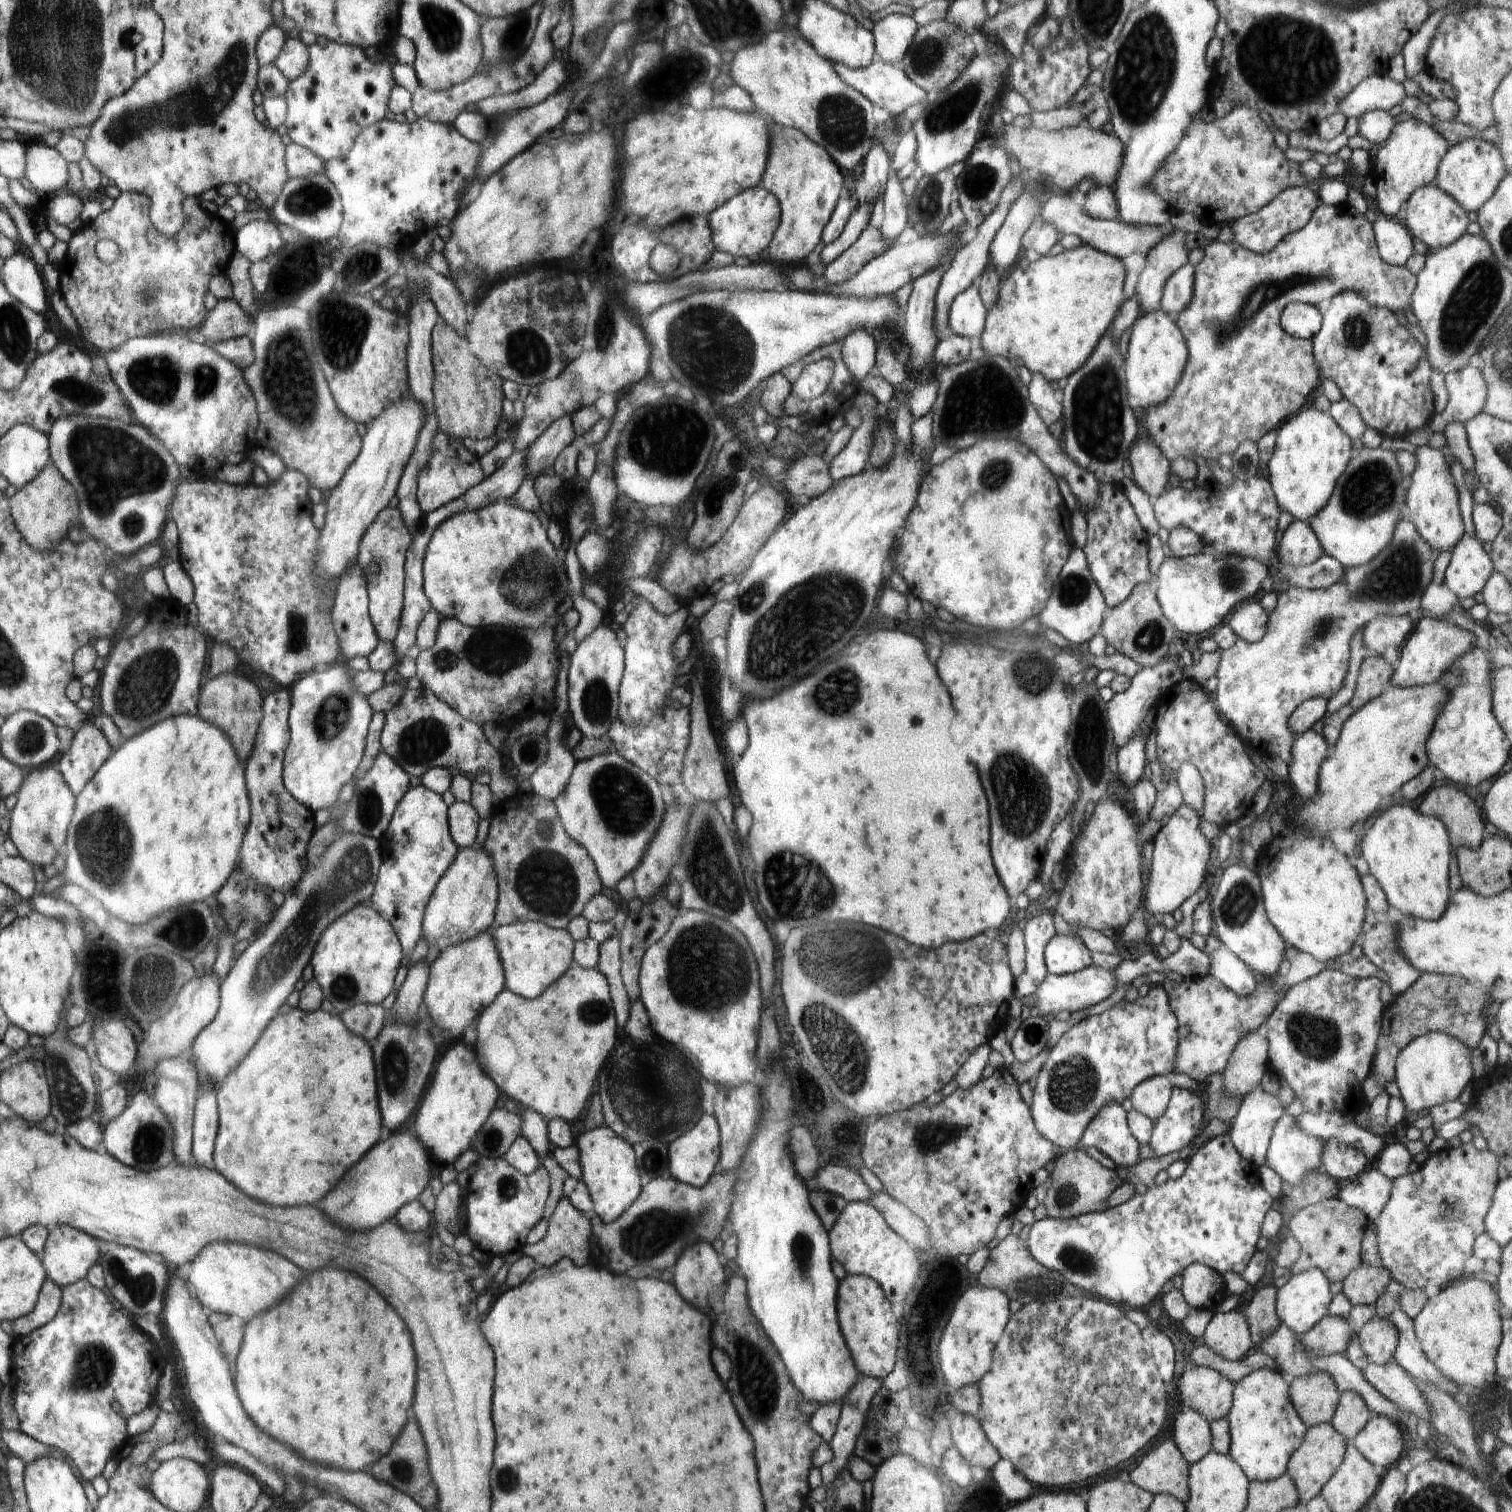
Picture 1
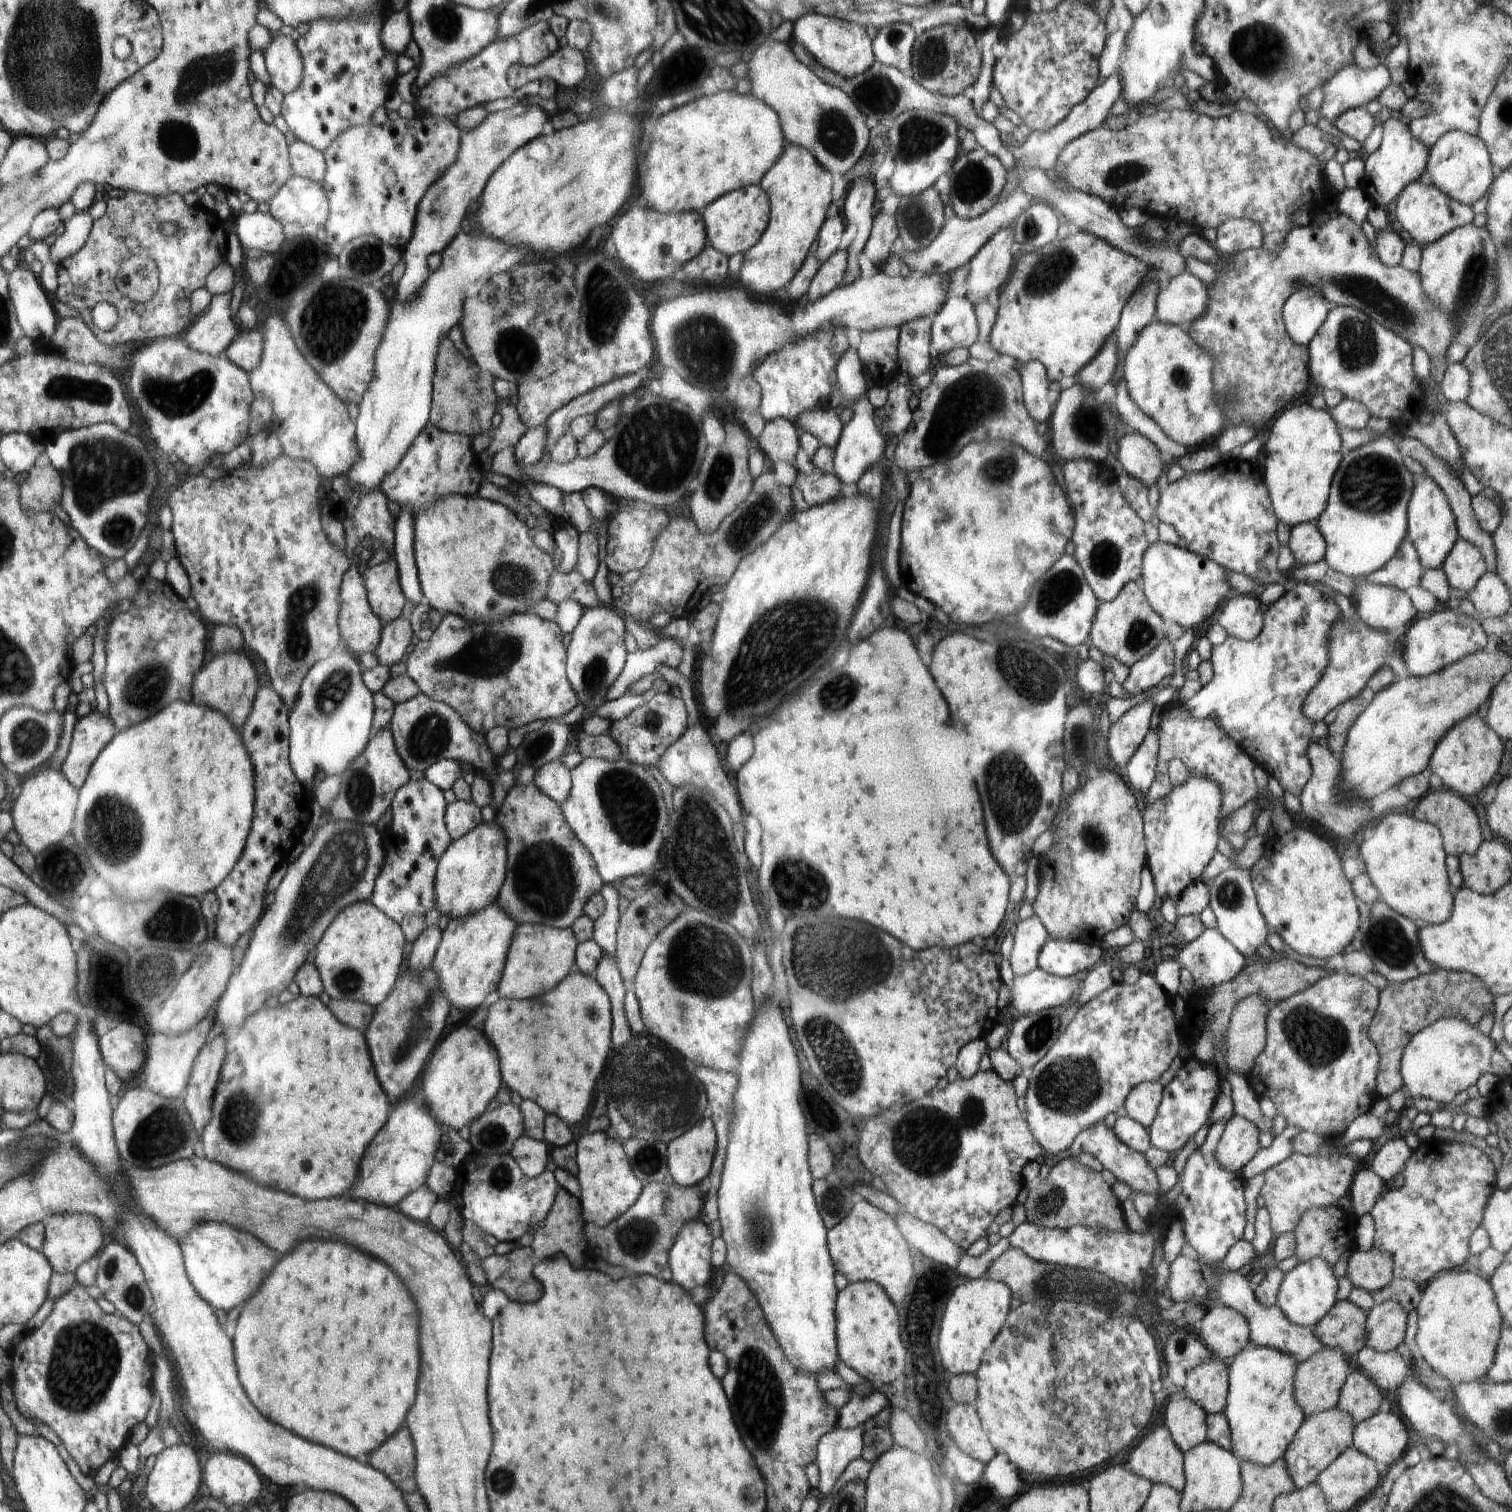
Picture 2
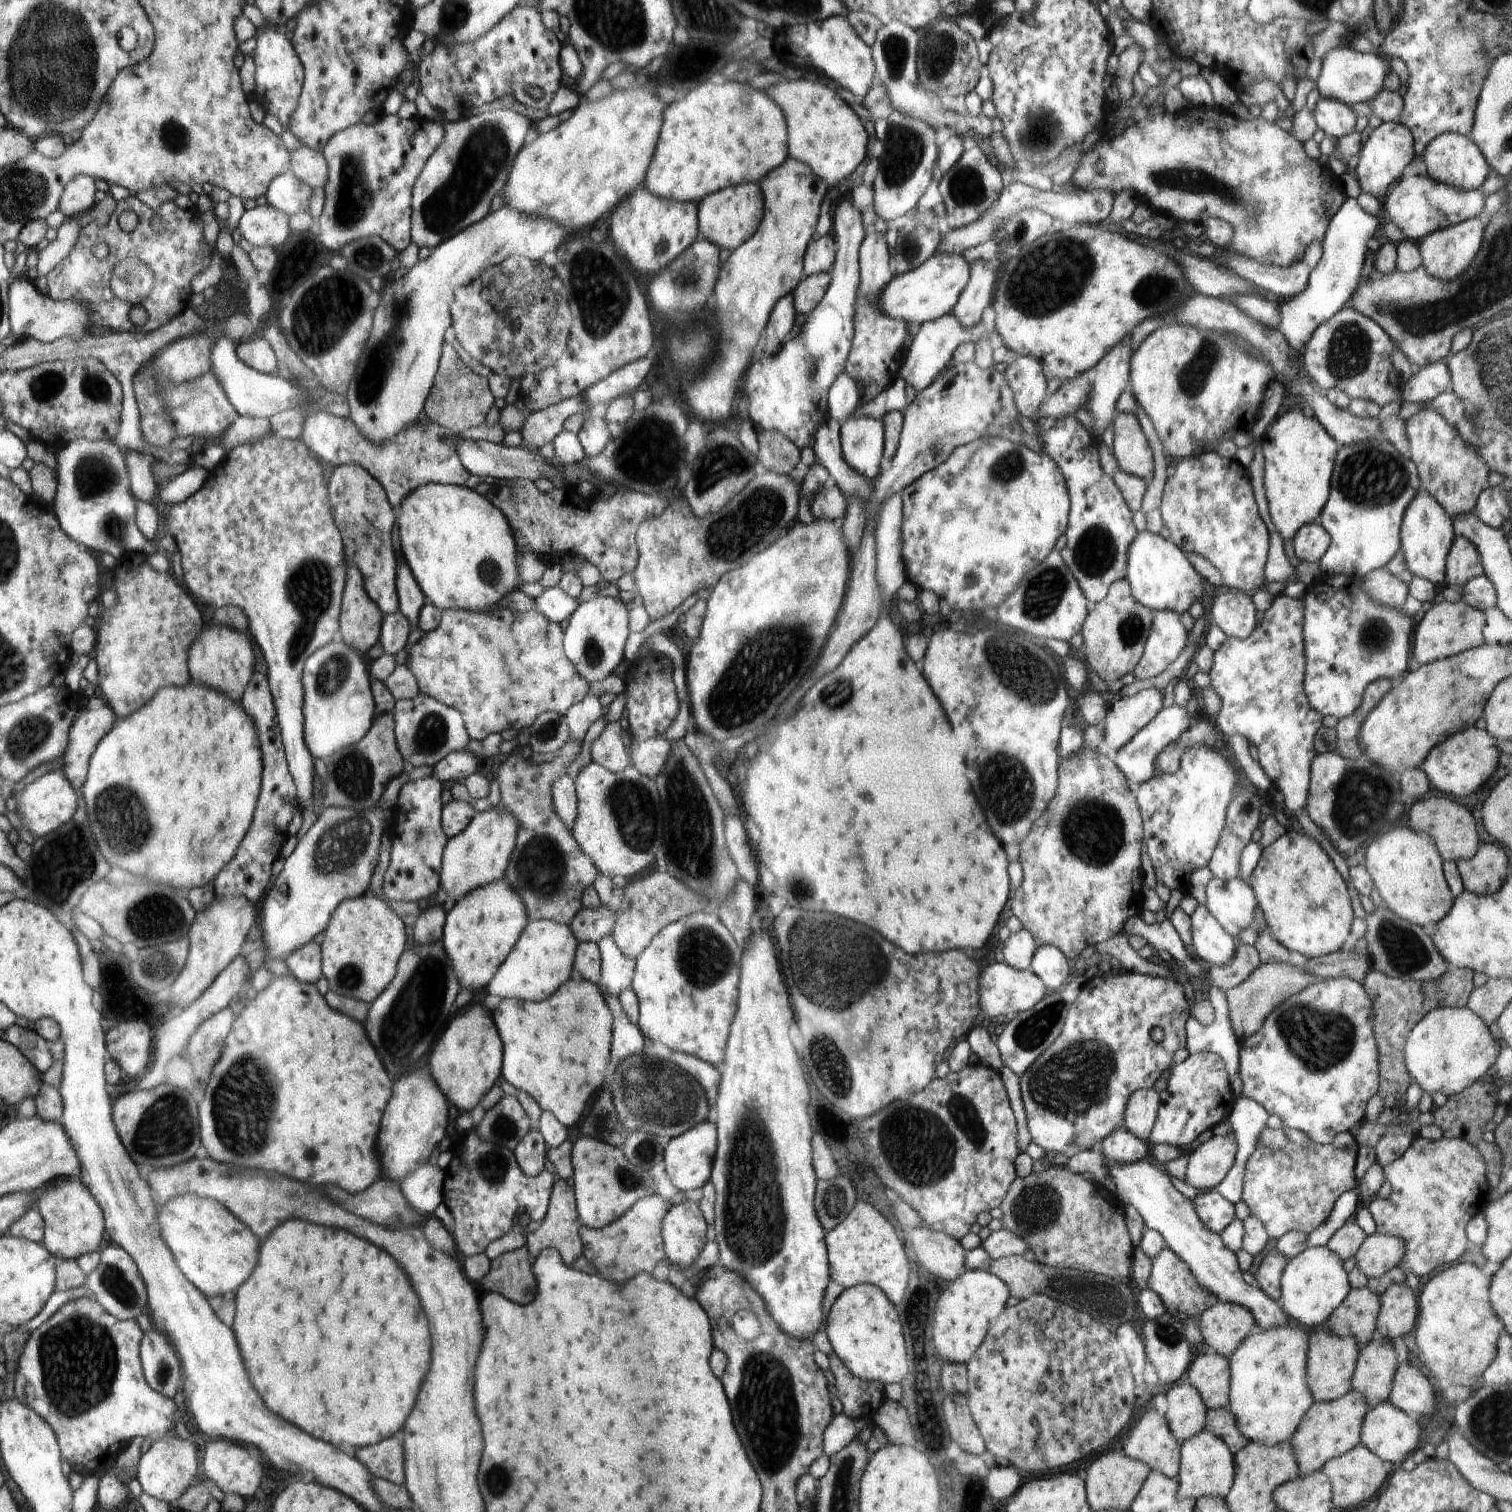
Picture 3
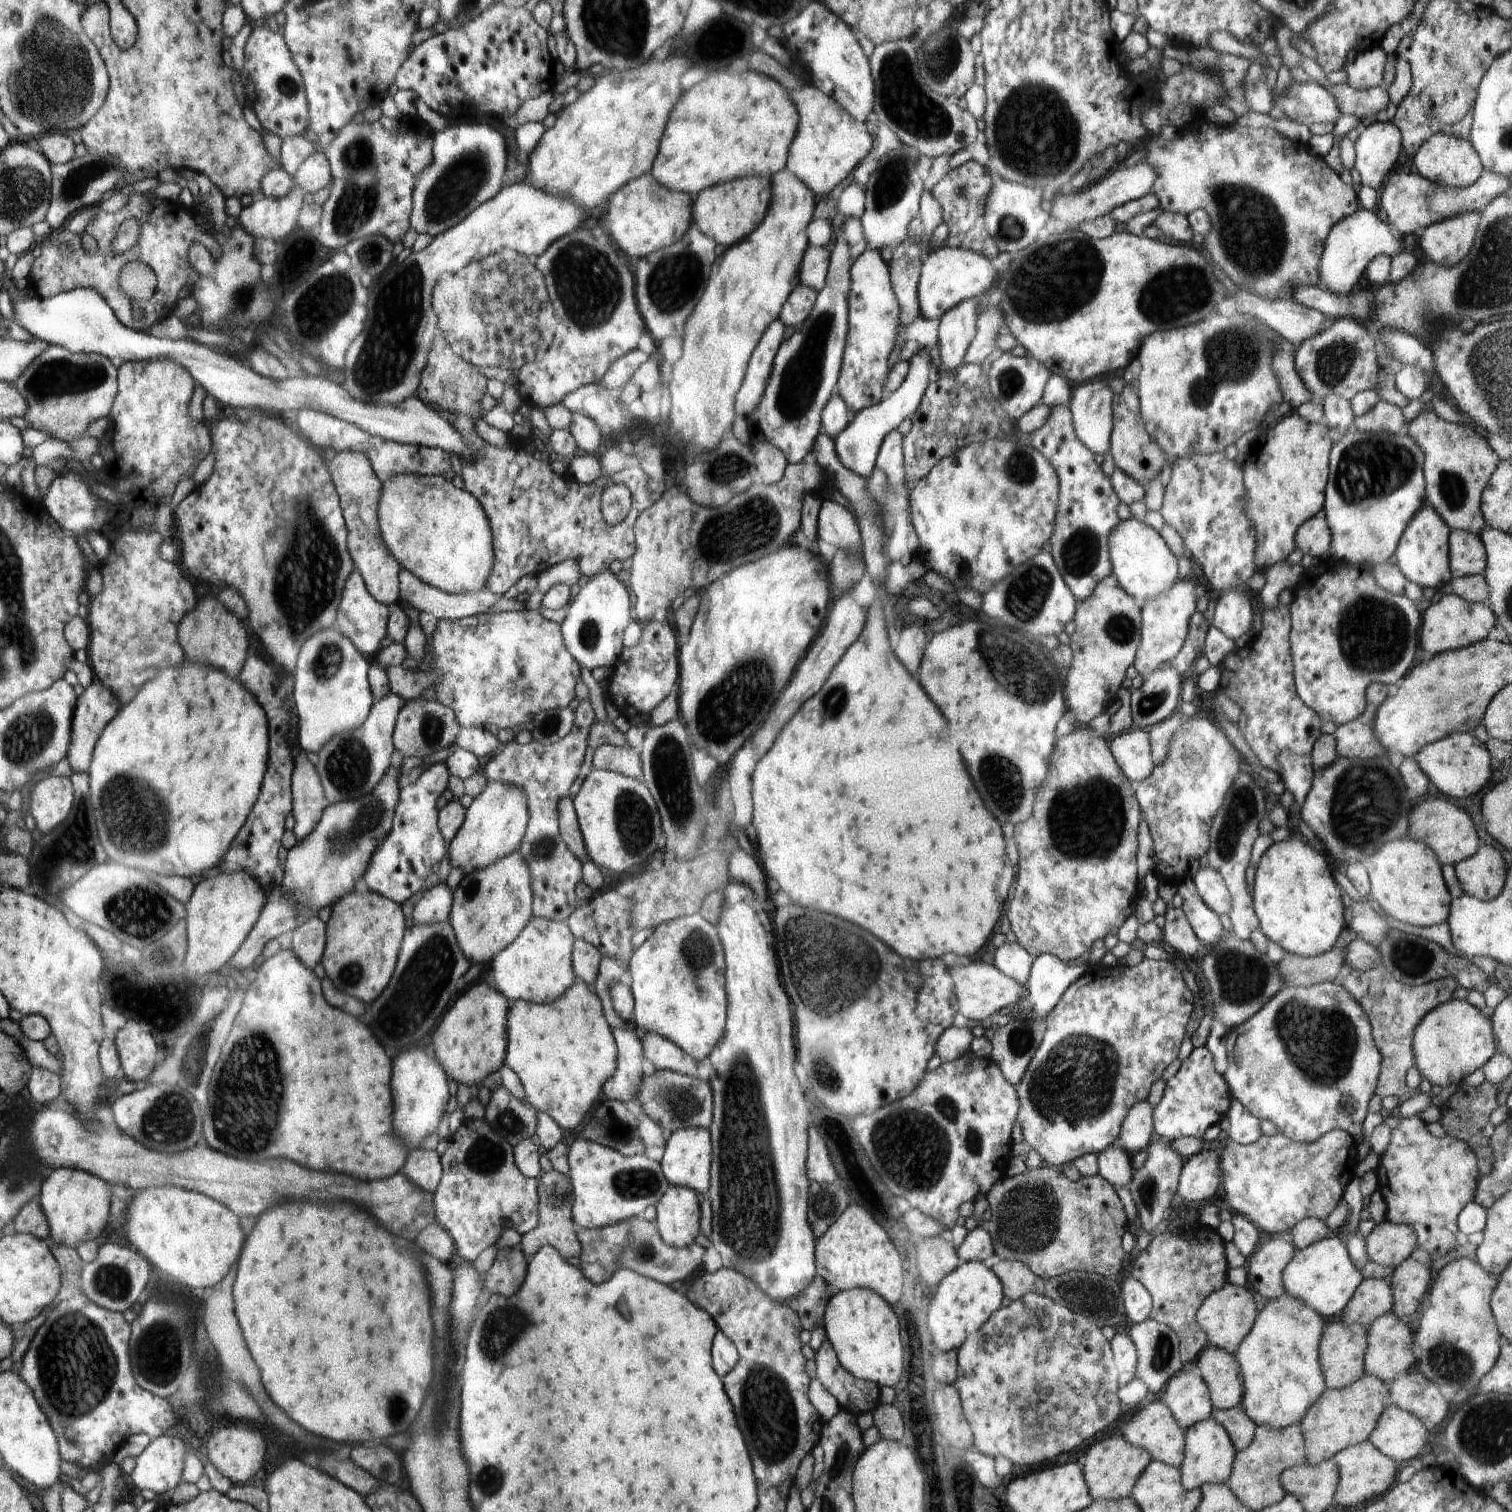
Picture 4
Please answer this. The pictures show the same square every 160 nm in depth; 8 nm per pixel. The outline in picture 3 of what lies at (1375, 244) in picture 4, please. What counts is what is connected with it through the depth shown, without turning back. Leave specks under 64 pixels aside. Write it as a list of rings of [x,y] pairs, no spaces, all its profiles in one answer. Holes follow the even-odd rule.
[[[1348,197],[1330,219],[1324,236],[1322,258],[1310,273],[1306,288],[1292,298],[1282,301],[1279,310],[1278,330],[1298,355],[1299,361],[1303,348],[1316,328],[1328,322],[1351,300],[1362,280],[1360,269],[1368,252],[1368,240],[1373,238],[1374,234],[1380,237],[1377,230],[1381,230],[1378,218],[1368,214],[1354,197]]]

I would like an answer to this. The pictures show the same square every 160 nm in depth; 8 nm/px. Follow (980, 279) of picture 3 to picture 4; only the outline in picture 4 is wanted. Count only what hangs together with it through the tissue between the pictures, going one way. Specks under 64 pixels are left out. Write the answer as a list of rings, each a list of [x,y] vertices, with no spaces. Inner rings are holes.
[[[966,299],[939,319],[937,342],[941,352],[940,366],[946,372],[960,368],[961,358],[977,333],[978,299]]]

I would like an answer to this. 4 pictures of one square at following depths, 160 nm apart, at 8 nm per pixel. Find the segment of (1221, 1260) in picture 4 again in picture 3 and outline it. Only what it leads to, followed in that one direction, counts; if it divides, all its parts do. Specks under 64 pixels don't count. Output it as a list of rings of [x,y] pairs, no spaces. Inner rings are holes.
[[[1168,1246],[1152,1259],[1152,1272],[1148,1281],[1148,1289],[1154,1291],[1164,1303],[1170,1316],[1177,1318],[1185,1328],[1185,1340],[1196,1349],[1203,1348],[1203,1336],[1200,1328],[1202,1313],[1216,1304],[1217,1298],[1204,1287],[1201,1287],[1188,1265],[1176,1256]]]

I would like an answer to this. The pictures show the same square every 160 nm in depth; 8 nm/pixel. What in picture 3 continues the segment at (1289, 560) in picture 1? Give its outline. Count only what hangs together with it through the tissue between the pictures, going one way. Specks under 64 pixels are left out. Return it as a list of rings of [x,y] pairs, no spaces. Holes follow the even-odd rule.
[[[1317,518],[1312,524],[1302,525],[1292,538],[1295,556],[1300,562],[1318,562],[1330,546],[1330,535]]]

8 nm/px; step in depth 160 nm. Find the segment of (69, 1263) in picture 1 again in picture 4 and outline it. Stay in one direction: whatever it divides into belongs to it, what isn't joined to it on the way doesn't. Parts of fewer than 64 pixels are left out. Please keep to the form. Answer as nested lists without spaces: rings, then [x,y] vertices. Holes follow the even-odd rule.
[[[58,1167],[43,1180],[40,1206],[50,1223],[51,1239],[58,1245],[78,1247],[83,1242],[96,1241],[110,1218],[111,1202],[108,1183],[96,1175],[78,1169]]]

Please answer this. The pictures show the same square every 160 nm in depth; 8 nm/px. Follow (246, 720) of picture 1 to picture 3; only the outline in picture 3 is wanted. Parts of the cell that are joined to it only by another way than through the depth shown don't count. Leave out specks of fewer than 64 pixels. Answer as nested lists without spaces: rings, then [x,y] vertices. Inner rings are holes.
[[[212,626],[200,633],[194,644],[196,646],[192,646],[192,684],[222,690],[238,702],[253,677],[254,656],[248,638],[242,632],[234,632],[226,626]]]

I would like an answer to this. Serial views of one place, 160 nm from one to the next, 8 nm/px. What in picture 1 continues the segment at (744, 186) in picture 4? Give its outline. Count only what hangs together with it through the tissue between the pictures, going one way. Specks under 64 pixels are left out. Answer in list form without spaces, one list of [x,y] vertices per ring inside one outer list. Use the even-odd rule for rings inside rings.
[[[756,186],[752,190],[744,190],[744,194],[738,194],[732,198],[732,202],[726,202],[709,216],[715,245],[720,251],[736,257],[752,258],[756,254],[760,256],[769,252],[769,242],[780,224],[781,208],[770,192],[766,192],[762,186]]]

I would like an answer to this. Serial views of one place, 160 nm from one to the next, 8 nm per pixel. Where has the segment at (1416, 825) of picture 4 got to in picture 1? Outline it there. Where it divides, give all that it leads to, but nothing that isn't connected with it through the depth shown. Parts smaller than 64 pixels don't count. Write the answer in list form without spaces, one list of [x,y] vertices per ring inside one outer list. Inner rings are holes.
[[[1445,781],[1432,786],[1423,798],[1419,810],[1425,815],[1439,818],[1445,824],[1453,852],[1461,846],[1476,850],[1486,836],[1484,823],[1482,823],[1480,812],[1474,800],[1465,793],[1464,788],[1454,784]]]

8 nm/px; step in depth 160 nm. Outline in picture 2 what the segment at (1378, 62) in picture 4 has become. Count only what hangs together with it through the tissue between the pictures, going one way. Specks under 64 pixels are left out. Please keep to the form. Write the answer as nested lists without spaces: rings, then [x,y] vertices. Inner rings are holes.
[[[1356,64],[1347,66],[1323,86],[1324,101],[1319,108],[1319,116],[1334,125],[1337,118],[1347,110],[1366,106],[1368,101],[1378,98],[1380,92],[1390,83],[1390,73],[1385,65],[1379,64],[1373,70],[1364,70]]]

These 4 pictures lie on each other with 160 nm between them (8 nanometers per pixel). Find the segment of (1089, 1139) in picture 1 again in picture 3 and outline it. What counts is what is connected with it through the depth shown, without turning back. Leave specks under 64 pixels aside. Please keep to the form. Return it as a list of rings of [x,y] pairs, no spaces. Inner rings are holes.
[[[1148,1158],[1131,1163],[1106,1160],[1105,1168],[1121,1201],[1132,1204],[1138,1210],[1144,1225],[1162,1236],[1172,1252],[1188,1265],[1201,1287],[1209,1290],[1218,1301],[1242,1305],[1248,1309],[1261,1329],[1289,1326],[1287,1313],[1283,1311],[1280,1303],[1242,1279],[1236,1255],[1224,1246],[1217,1234],[1204,1226],[1191,1199],[1172,1185],[1170,1176],[1162,1167]]]

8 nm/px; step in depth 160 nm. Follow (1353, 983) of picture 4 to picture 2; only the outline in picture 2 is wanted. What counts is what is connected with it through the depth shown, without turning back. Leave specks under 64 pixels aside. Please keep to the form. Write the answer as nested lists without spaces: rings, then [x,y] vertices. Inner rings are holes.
[[[1434,968],[1433,971],[1406,982],[1389,982],[1379,992],[1379,1005],[1369,1028],[1370,1040],[1376,1045],[1379,1054],[1375,1080],[1378,1095],[1388,1098],[1404,1086],[1400,1074],[1401,1054],[1417,1032],[1441,1018],[1457,1018],[1477,1028],[1478,1021],[1484,1015],[1494,1012],[1492,997],[1480,977],[1466,971]],[[1470,994],[1474,994],[1474,1000],[1470,998]]]

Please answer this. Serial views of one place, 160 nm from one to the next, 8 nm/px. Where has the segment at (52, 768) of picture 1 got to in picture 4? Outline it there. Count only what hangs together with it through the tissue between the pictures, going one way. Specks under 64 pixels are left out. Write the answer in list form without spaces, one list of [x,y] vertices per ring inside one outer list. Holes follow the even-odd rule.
[[[46,775],[31,788],[29,812],[43,834],[62,825],[73,806],[74,783],[70,777]]]

